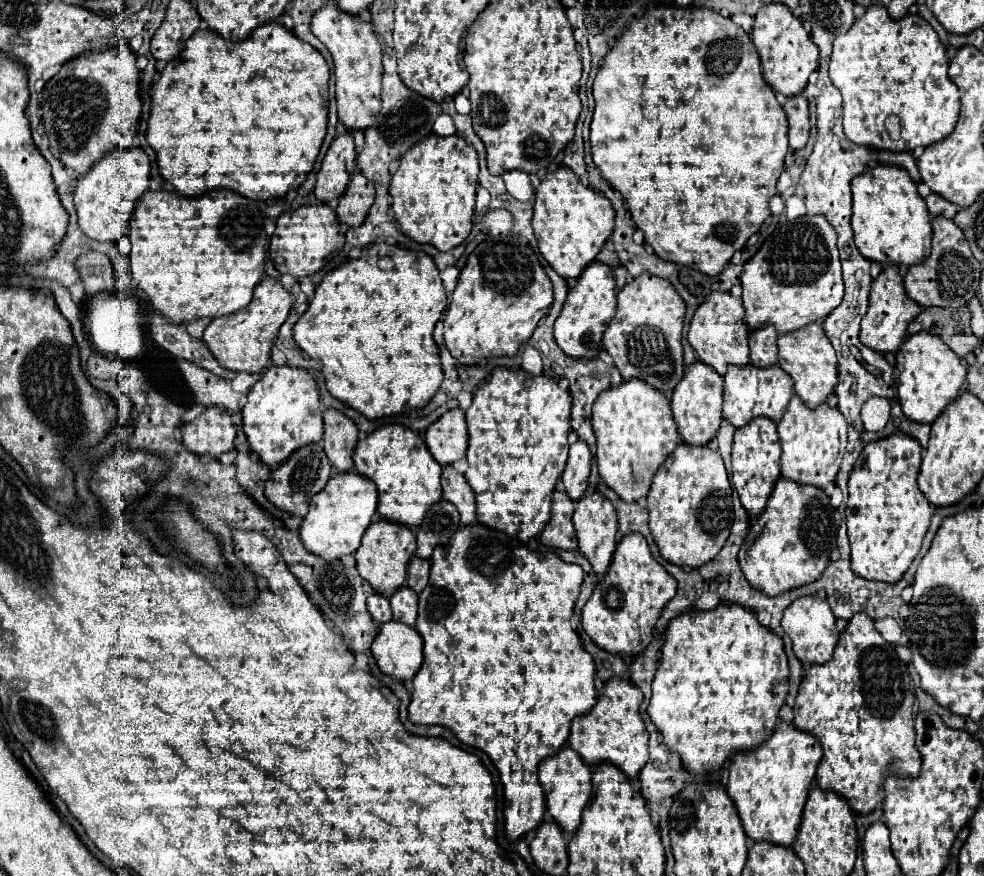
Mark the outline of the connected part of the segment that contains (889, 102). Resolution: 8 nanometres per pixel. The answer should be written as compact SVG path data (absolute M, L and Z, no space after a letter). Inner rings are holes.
M872 5L866 13L854 21L854 25L834 39L834 51L830 59L830 79L844 99L844 133L852 143L888 149L888 151L914 151L916 147L928 147L948 133L952 133L958 111L958 87L948 79L948 57L944 45L940 43L936 31L920 15L904 15L902 19L892 19L886 7ZM888 115L900 117L900 141L892 141L884 129Z

